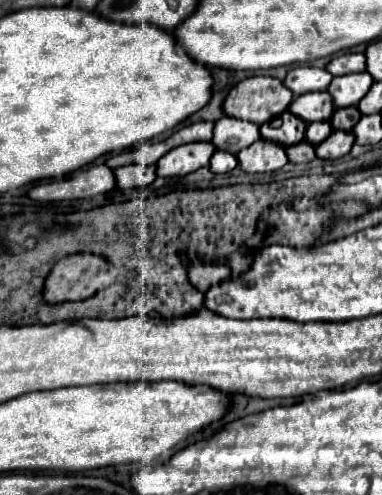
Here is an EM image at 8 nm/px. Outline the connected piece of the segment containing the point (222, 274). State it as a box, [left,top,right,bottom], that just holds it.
[184,254,232,292]

